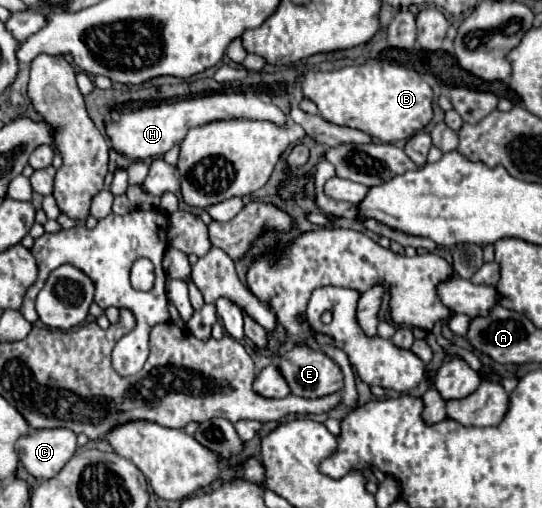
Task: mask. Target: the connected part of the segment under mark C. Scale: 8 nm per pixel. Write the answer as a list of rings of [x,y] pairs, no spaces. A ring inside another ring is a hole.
[[[32,429],[16,443],[20,463],[36,479],[56,477],[76,449],[76,433],[70,429]]]

